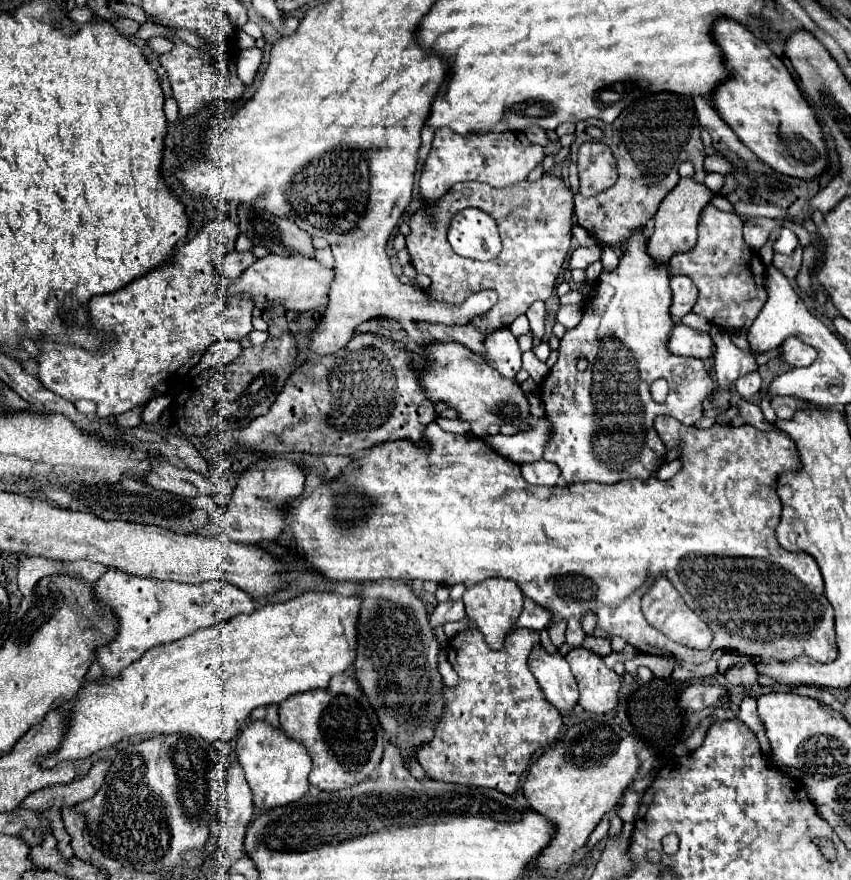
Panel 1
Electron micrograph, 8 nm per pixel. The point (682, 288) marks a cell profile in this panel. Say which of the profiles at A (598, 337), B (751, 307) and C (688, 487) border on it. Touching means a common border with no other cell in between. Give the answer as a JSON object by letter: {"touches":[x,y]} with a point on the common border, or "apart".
{"A":{"touches":[671,300]},"B":{"touches":[693,283]},"C":"apart"}

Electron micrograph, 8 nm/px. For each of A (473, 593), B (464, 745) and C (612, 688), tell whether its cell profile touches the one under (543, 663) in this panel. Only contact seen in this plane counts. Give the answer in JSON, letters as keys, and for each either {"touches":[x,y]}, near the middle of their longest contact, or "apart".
{"A":"apart","B":{"touches":[538,683]},"C":{"touches":[574,678]}}

